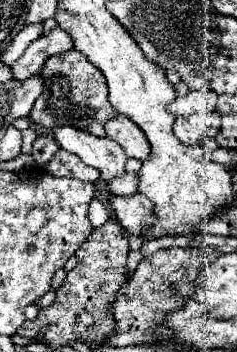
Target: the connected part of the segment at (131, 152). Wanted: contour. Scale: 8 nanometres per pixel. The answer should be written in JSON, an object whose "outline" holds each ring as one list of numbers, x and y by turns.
{"outline":[[123,114,105,122,105,136,115,140,129,158,137,158,143,162,151,154,145,134,141,134,139,126,131,120,127,120]]}

